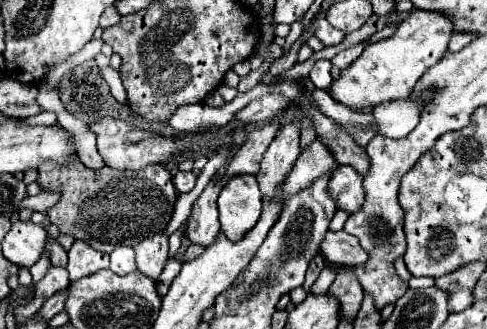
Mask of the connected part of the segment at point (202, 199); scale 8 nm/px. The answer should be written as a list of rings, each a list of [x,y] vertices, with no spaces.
[[[211,180],[203,194],[195,200],[193,212],[187,226],[187,238],[193,244],[199,244],[207,248],[211,242],[215,242],[215,236],[219,234],[219,212],[217,212],[217,196],[221,192],[221,182]]]

